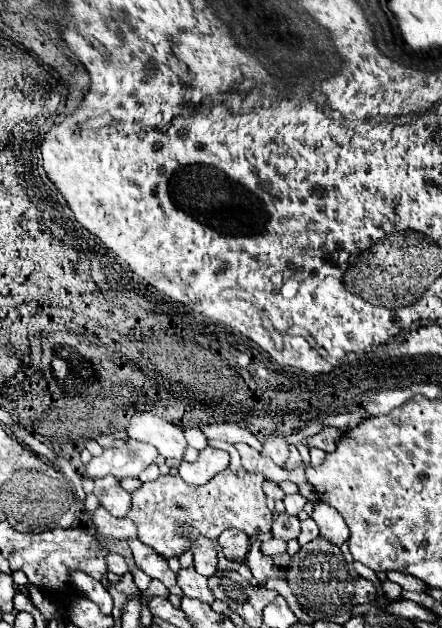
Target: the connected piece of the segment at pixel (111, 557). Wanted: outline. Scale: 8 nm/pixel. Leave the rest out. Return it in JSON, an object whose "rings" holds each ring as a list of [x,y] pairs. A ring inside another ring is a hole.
{"rings":[[[109,553],[106,557],[109,572],[115,573],[117,575],[122,575],[128,571],[128,564],[126,563],[124,557],[117,553]]]}

